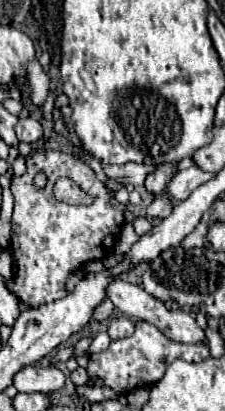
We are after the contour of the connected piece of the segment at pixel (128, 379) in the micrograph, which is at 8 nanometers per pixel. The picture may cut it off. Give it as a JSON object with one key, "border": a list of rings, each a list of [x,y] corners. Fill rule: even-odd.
{"border":[[[137,321],[135,323],[135,333],[125,339],[111,341],[111,345],[103,353],[95,353],[89,357],[89,375],[97,375],[101,379],[103,387],[111,387],[117,395],[127,395],[139,385],[153,385],[157,383],[167,367],[175,359],[183,359],[187,363],[201,363],[203,359],[209,357],[209,347],[207,345],[185,345],[185,343],[175,343],[167,339],[157,327],[151,327],[151,323]]]}

